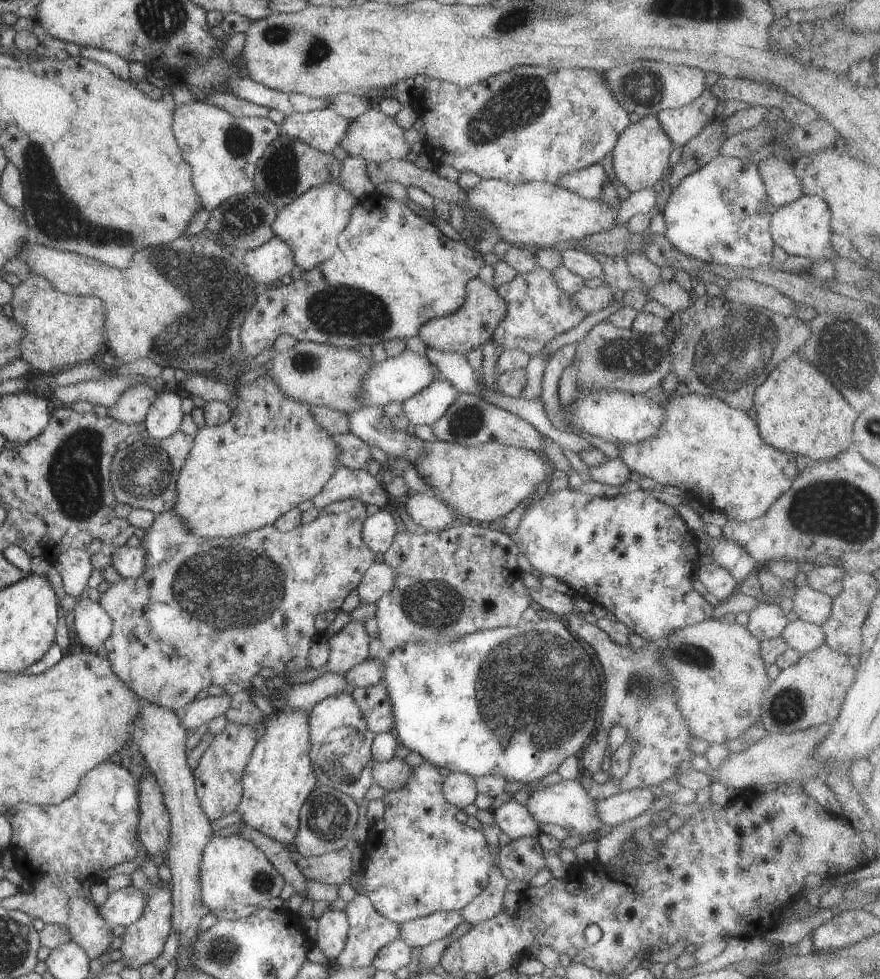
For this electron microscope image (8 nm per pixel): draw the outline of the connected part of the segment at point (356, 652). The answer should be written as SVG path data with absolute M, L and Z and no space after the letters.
M351 620L338 633L329 638L330 656L325 664L328 673L346 674L368 657L371 639L365 622Z

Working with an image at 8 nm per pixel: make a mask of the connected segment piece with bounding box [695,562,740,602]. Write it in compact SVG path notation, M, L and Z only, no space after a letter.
M714 562L698 567L695 575L706 586L708 592L714 594L720 602L726 600L740 586L740 582L726 568Z

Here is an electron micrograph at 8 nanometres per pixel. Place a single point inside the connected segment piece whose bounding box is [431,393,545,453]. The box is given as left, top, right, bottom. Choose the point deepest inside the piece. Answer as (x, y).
(470, 421)

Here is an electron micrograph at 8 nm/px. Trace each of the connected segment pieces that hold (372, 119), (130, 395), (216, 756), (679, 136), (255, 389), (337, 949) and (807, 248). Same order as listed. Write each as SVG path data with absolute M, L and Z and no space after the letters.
M370 109L350 121L350 126L340 140L338 146L342 146L349 156L360 156L364 160L372 162L384 162L387 160L403 160L410 154L410 146L404 138L405 130L401 128L394 120L394 117L388 116L380 110Z
M134 384L122 396L118 402L108 408L108 417L124 424L136 424L145 422L149 406L156 400L158 391L148 385Z
M228 723L223 733L219 734L202 754L199 767L193 772L196 796L211 822L232 814L240 804L243 793L242 773L258 740L258 732L253 726Z
M708 89L692 102L678 108L662 109L657 118L675 148L682 147L715 117L718 98Z
M262 375L248 384L237 384L235 390L235 398L238 401L237 407L232 411L232 416L228 418L228 422L224 424L208 426L204 425L196 431L193 436L192 448L188 453L186 464L182 467L177 480L176 502L174 502L174 514L184 518L184 522L188 522L188 528L192 530L192 534L196 534L202 538L214 537L238 537L239 534L246 534L249 531L256 530L266 525L273 525L282 514L288 512L291 508L297 507L300 502L314 498L321 490L324 484L332 478L334 470L338 466L338 454L340 454L340 446L334 442L332 434L328 434L328 430L324 430L316 418L312 416L310 406L294 398L290 398L279 387L278 380L272 376Z
M328 909L318 919L318 928L316 940L312 942L313 945L318 945L320 950L324 952L331 961L335 961L344 947L346 946L347 934L349 931L349 922L346 912L338 909Z
M803 194L800 198L778 207L771 216L770 234L777 246L789 255L802 256L811 261L834 260L837 255L832 250L830 238L833 230L830 226L831 212L825 200L820 196Z

